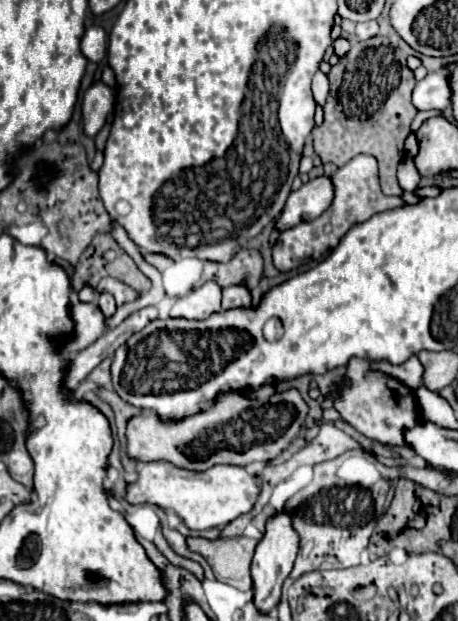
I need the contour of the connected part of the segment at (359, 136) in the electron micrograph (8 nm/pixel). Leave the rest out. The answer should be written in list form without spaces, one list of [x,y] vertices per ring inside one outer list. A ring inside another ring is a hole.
[[[384,36],[354,44],[328,74],[330,96],[324,106],[324,124],[312,130],[314,148],[324,164],[332,162],[340,168],[358,154],[372,154],[380,166],[382,192],[388,196],[402,194],[396,168],[404,158],[404,140],[418,112],[410,100],[416,78],[406,66],[408,54],[412,50],[404,42],[392,44]]]

